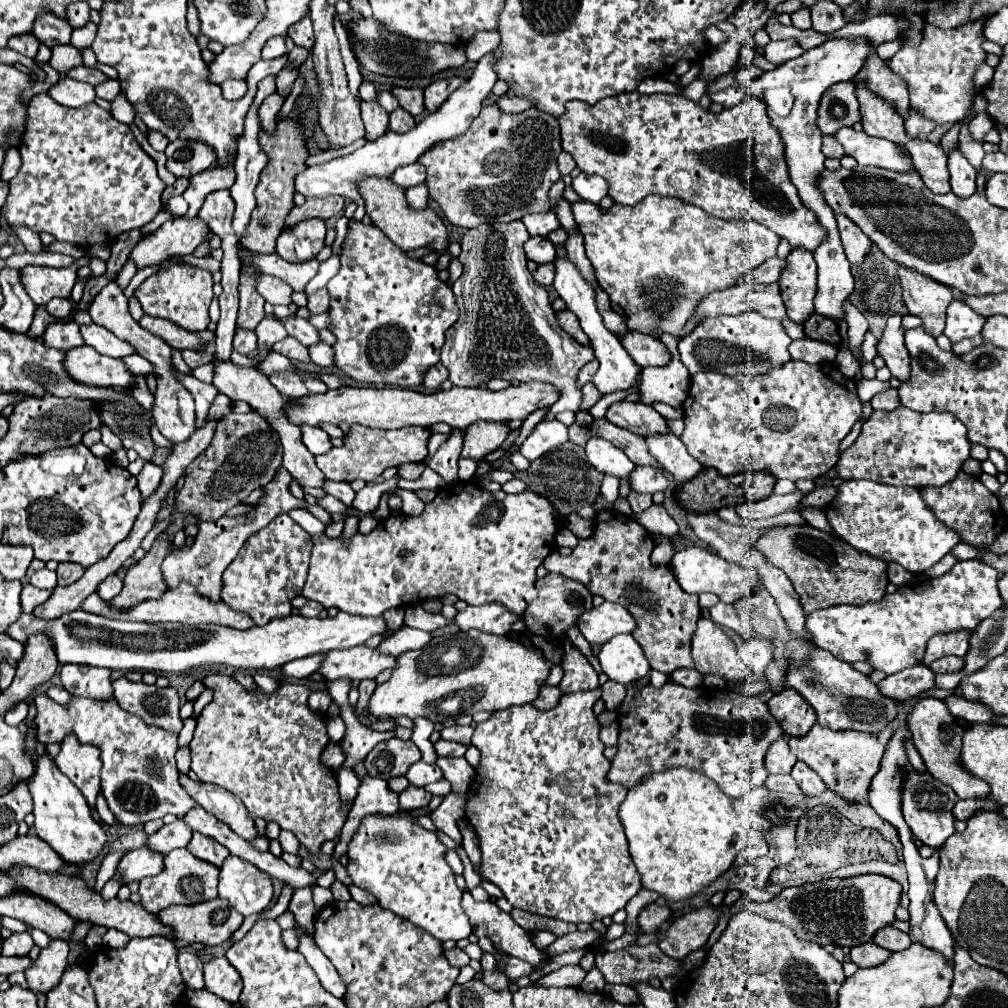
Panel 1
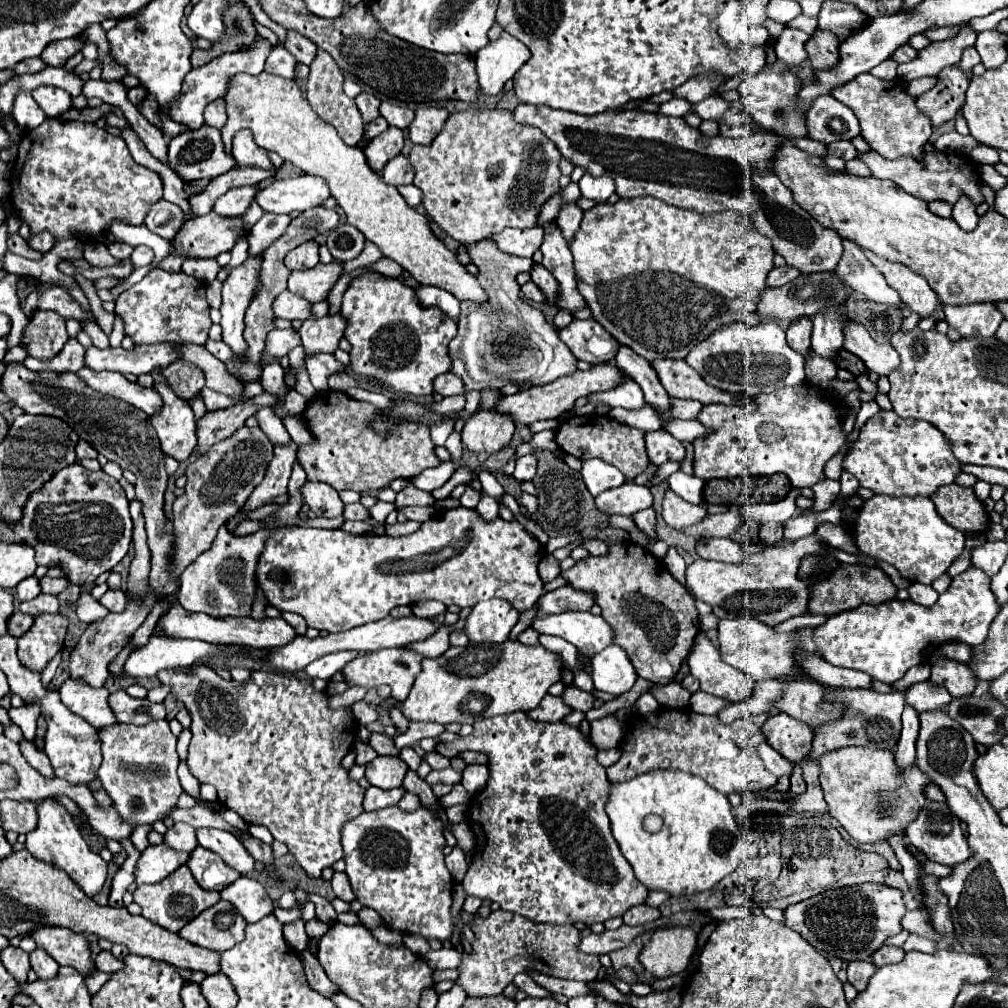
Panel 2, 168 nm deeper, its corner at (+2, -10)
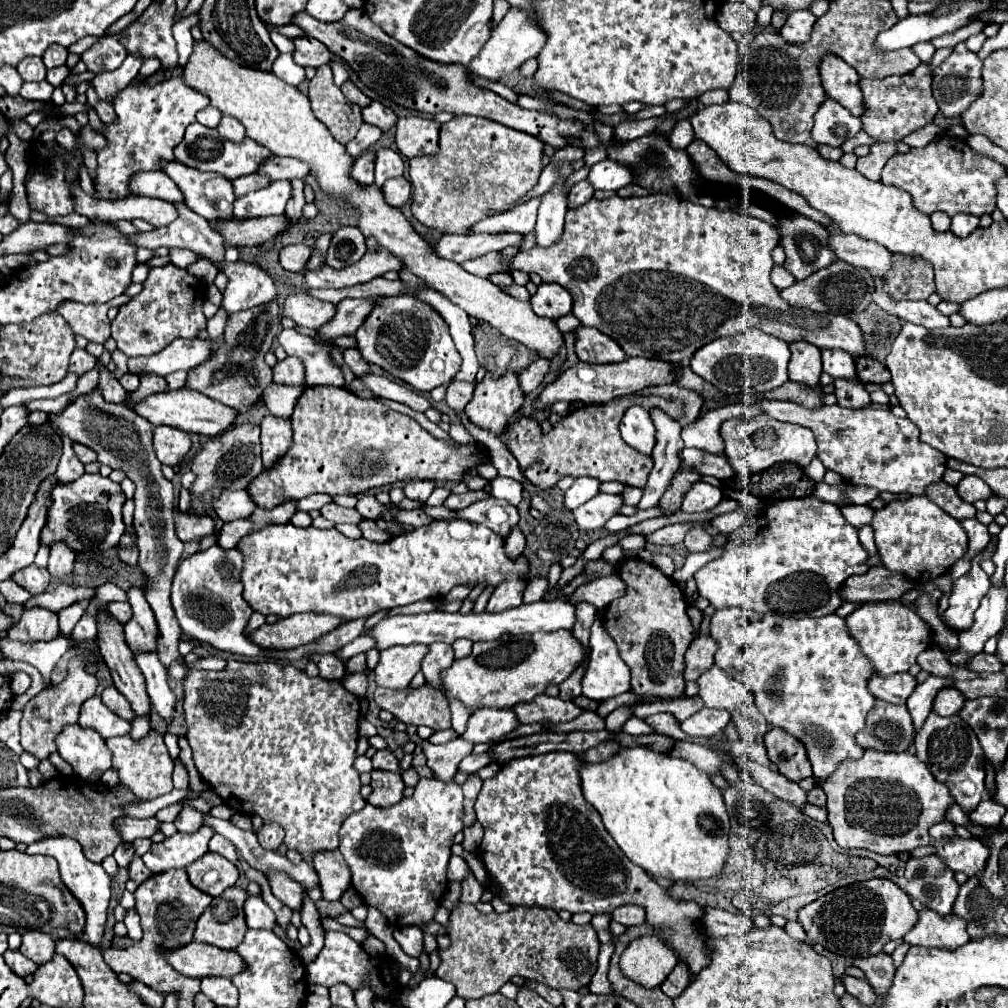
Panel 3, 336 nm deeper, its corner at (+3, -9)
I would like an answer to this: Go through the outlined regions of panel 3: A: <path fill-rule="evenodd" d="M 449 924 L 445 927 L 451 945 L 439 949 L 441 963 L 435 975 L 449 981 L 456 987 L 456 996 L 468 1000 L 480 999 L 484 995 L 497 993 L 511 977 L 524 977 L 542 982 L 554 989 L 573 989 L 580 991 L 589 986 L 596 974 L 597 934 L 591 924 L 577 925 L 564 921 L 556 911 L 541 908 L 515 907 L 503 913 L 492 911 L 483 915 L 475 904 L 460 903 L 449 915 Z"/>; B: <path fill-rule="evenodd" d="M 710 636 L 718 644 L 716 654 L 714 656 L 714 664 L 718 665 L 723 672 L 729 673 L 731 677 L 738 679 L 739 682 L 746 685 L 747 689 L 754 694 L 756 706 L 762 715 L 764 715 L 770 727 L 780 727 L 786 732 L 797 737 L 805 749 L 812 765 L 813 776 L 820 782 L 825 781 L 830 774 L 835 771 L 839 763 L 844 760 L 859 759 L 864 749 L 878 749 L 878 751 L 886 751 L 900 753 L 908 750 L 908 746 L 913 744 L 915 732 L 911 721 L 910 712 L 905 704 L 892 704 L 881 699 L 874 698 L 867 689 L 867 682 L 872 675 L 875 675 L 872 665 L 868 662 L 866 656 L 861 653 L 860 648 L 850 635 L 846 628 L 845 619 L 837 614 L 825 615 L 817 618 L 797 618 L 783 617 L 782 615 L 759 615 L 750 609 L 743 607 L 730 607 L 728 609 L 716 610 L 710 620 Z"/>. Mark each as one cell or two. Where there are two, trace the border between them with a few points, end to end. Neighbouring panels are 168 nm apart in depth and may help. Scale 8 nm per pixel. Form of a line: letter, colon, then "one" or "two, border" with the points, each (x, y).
A: one
B: two, border (875, 698), (871, 709), (865, 716), (863, 727), (854, 736), (855, 742), (864, 748)

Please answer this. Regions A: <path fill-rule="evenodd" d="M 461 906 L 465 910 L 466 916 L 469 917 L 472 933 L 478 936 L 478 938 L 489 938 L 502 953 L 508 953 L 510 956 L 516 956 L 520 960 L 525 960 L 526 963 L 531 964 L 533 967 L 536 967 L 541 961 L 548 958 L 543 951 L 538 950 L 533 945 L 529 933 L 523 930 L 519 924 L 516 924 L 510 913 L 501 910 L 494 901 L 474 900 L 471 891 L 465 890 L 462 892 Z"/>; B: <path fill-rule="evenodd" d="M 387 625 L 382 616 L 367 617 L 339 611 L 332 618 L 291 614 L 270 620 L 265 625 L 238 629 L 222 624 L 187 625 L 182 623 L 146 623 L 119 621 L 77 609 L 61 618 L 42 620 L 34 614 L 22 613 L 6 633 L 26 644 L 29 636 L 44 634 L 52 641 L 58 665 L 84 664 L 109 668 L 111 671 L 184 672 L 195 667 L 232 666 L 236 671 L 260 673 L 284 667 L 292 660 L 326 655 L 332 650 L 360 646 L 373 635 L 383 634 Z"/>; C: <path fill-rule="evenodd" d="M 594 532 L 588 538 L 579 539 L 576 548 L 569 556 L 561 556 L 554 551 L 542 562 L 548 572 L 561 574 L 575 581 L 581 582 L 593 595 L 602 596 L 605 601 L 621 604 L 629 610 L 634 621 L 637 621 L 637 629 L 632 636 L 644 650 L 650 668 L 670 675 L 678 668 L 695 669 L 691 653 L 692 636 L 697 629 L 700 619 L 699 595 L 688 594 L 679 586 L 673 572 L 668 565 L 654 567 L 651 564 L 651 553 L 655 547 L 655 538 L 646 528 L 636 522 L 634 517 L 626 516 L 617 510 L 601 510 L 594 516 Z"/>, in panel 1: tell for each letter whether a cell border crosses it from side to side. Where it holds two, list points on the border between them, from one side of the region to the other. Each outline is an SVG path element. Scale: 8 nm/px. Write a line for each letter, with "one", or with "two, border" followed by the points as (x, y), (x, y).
A: one
B: one
C: one

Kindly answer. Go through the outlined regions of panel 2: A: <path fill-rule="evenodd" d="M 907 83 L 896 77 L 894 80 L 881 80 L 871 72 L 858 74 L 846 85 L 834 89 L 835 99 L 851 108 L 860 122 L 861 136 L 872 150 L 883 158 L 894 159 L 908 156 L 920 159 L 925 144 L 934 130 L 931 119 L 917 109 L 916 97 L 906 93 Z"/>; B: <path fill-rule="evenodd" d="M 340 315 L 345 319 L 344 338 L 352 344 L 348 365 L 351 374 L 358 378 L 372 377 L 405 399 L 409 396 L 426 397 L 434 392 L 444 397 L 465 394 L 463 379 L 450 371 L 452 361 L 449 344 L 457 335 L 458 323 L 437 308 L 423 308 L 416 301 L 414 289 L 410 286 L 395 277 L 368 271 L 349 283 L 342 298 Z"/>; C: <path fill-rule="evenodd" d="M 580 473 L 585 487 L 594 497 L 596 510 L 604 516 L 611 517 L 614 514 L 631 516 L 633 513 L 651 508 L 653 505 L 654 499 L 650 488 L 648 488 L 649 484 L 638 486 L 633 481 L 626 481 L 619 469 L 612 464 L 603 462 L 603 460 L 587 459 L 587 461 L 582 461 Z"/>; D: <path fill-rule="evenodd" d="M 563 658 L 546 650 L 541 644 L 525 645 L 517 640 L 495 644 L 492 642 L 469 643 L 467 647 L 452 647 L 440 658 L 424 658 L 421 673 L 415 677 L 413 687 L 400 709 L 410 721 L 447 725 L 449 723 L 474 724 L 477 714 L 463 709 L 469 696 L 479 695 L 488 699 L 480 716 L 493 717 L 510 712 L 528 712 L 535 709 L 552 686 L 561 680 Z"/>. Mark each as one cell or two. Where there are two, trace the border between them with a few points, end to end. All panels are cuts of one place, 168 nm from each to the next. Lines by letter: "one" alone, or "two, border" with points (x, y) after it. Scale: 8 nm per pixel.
A: one
B: two, border (449, 371), (440, 373), (432, 381), (434, 391)
C: two, border (625, 480), (621, 485), (606, 489), (594, 497)
D: one

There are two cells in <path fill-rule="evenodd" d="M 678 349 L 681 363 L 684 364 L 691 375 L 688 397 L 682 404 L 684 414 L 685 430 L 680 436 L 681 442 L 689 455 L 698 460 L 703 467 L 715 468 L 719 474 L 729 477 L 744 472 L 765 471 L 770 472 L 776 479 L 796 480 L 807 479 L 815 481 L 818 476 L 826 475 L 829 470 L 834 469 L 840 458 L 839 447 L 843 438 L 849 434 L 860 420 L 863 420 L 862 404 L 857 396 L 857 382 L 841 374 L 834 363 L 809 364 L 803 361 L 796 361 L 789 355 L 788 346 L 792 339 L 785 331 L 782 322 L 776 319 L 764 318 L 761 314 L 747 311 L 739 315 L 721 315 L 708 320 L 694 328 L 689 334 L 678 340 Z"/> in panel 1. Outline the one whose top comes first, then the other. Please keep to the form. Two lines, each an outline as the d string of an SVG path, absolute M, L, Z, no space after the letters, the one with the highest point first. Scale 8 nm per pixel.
M753 311L704 320L678 341L681 363L686 366L691 377L699 372L719 372L721 375L729 376L764 375L770 368L785 364L792 359L788 351L792 339L785 331L782 322L764 318Z
M789 360L785 364L772 367L764 375L750 376L737 374L733 376L721 375L719 372L699 372L691 378L688 397L682 404L684 414L685 430L680 436L681 442L689 455L698 460L703 467L715 468L719 474L729 477L734 474L744 472L765 471L770 472L776 479L786 479L796 482L796 480L807 479L815 481L818 476L826 475L829 470L834 469L840 458L839 447L843 438L849 434L860 420L863 420L863 410L861 400L857 396L857 382L841 374L839 368L834 363L809 364L803 361Z

